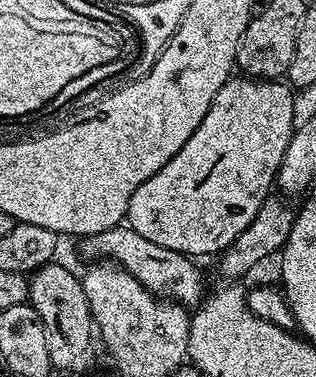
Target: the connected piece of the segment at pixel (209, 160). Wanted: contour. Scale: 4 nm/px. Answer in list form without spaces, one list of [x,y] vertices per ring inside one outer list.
[[[227,80],[189,142],[153,178],[133,190],[126,223],[141,238],[182,256],[222,254],[272,195],[281,158],[296,130],[294,97],[295,92],[283,82]]]

